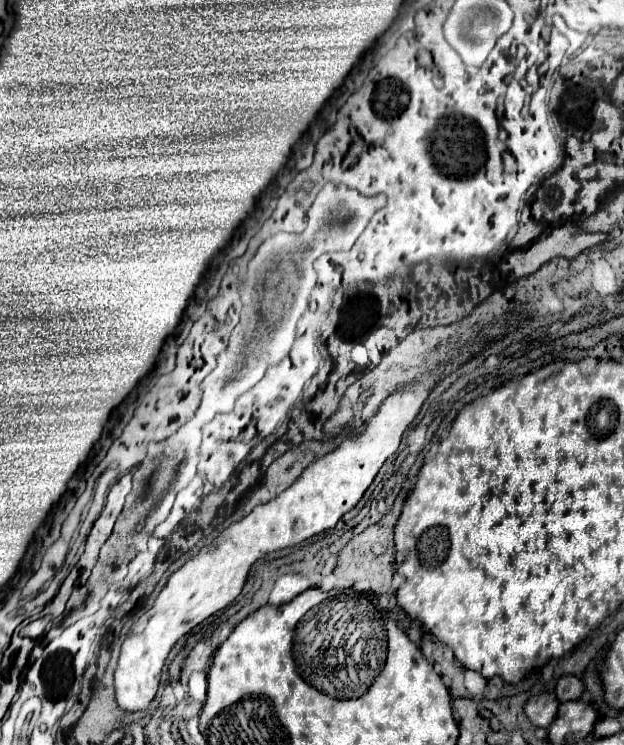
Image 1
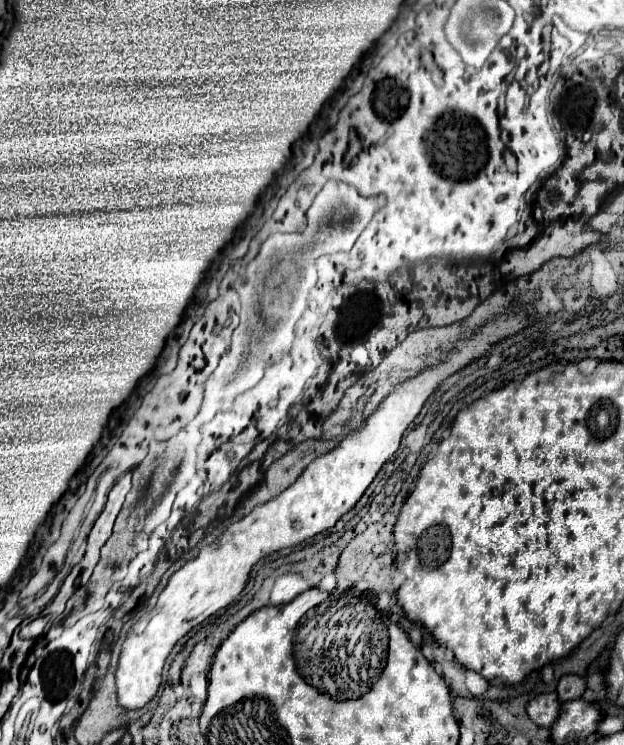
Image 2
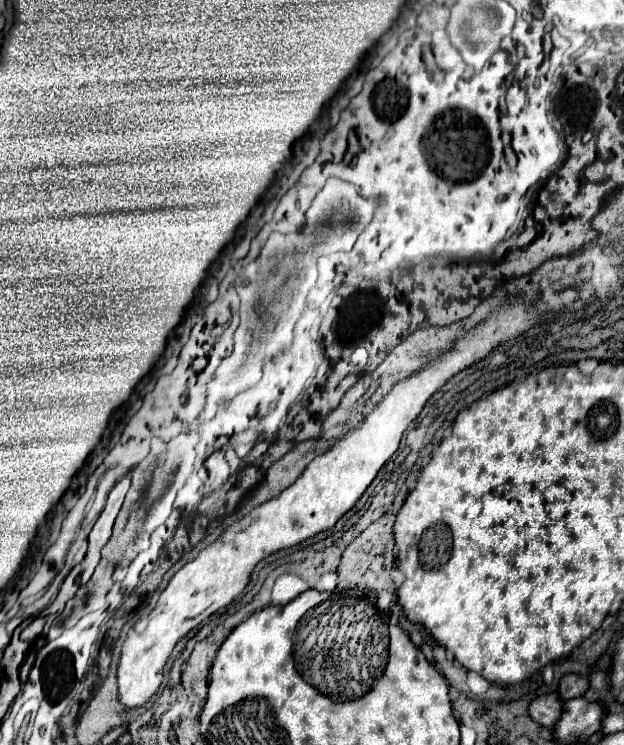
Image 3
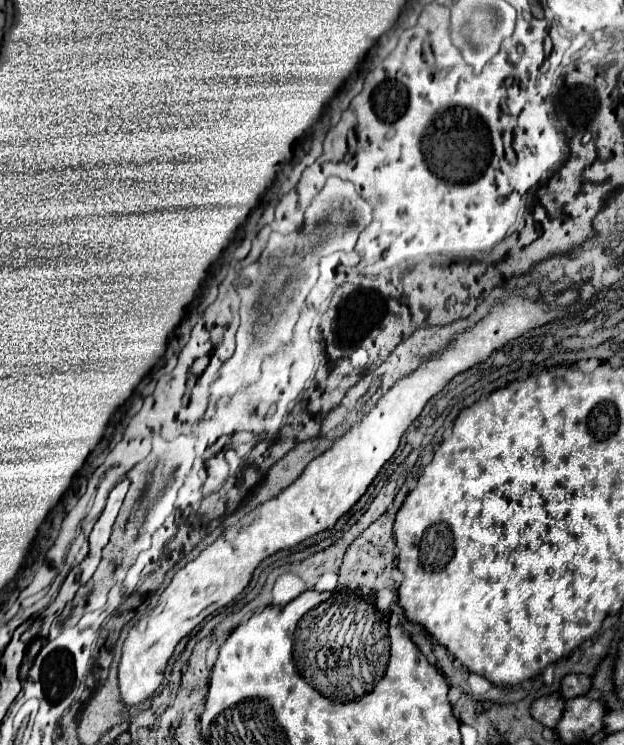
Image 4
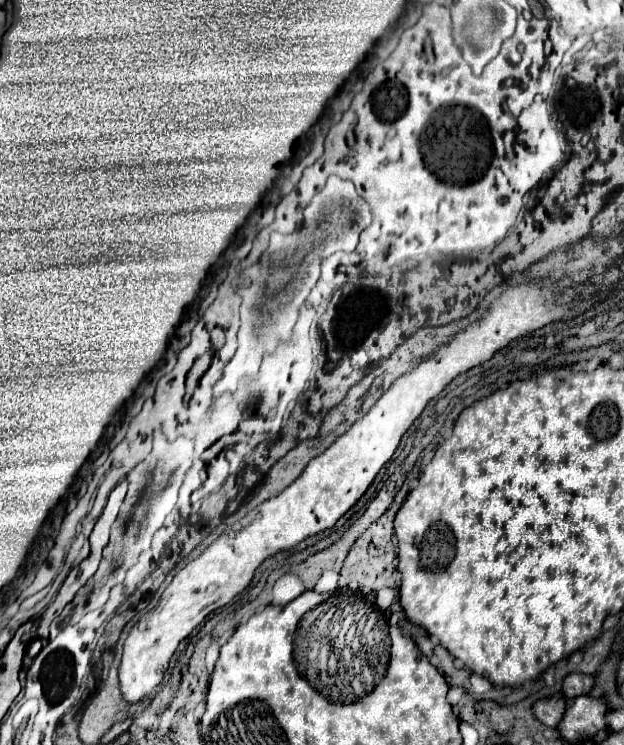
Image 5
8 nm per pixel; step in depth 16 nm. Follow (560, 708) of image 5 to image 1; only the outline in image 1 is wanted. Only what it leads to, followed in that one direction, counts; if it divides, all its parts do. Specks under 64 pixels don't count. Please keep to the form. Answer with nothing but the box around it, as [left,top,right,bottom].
[524,694,560,728]

